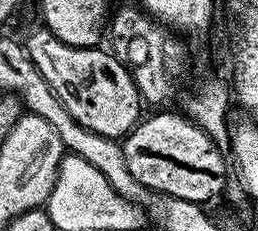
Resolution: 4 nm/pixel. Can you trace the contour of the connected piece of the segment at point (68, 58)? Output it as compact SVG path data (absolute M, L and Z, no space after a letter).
M46 28L31 31L26 38L23 38L23 45L39 76L43 76L47 84L51 84L51 92L55 92L55 96L63 100L63 108L67 108L67 112L71 112L71 116L75 116L75 120L79 120L83 128L99 132L99 136L121 140L141 121L143 99L133 79L133 72L108 49L65 46L63 40L57 39L52 31Z

